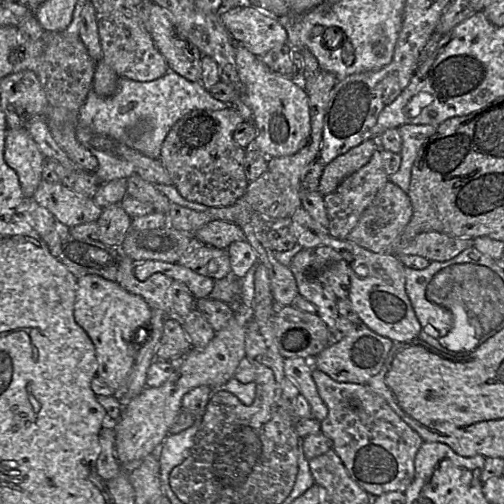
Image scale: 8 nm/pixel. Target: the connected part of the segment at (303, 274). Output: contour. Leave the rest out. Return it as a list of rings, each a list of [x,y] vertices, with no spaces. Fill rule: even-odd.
[[[303,250],[293,257],[288,268],[296,279],[299,295],[315,305],[316,314],[331,331],[339,318],[339,300],[326,284],[325,259]]]

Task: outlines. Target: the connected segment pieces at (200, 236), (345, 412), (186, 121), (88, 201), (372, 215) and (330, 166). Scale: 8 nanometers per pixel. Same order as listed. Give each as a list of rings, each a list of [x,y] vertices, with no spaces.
[[[225,220],[208,222],[198,228],[193,236],[202,244],[224,249],[233,242],[245,239],[245,233],[239,225]]]
[[[318,369],[312,377],[318,392],[328,408],[327,417],[321,421],[321,433],[331,439],[333,451],[341,458],[349,476],[367,493],[380,496],[390,491],[404,492],[415,475],[415,456],[424,440],[405,423],[389,406],[383,397],[372,391],[367,384],[342,383]]]
[[[232,108],[194,110],[172,126],[158,159],[183,198],[208,207],[228,207],[244,197],[249,183],[244,171],[247,150],[233,139],[235,129],[243,121]]]
[[[42,179],[32,198],[69,227],[96,222],[103,212],[91,197],[82,196],[61,183]]]
[[[388,181],[361,215],[357,225],[348,234],[347,241],[379,254],[392,254],[393,242],[401,235],[413,215],[408,193]]]
[[[370,138],[327,163],[317,191],[322,195],[333,192],[346,177],[366,165],[379,148],[378,138]]]

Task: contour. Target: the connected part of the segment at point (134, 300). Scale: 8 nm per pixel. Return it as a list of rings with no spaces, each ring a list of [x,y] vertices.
[[[94,274],[78,279],[75,321],[87,332],[95,346],[97,377],[102,378],[117,394],[127,382],[152,315],[153,310],[141,296],[128,292],[117,282]]]

